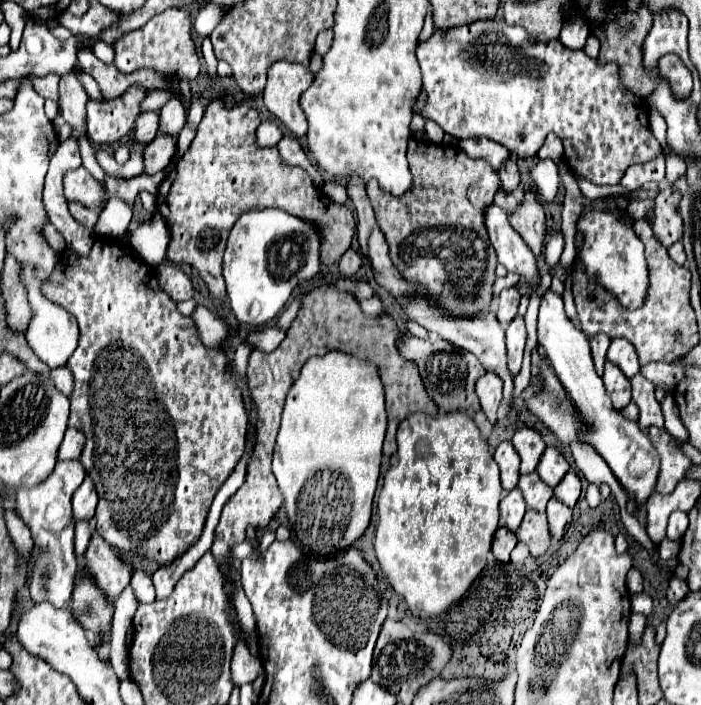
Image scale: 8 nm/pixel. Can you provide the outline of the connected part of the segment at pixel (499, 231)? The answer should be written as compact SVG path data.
M492 204L483 211L485 227L489 241L493 249L497 251L497 261L513 273L519 273L531 283L531 289L535 291L539 287L539 275L537 275L537 259L527 249L525 241L521 237L515 237L515 231L511 229L508 214L499 206Z

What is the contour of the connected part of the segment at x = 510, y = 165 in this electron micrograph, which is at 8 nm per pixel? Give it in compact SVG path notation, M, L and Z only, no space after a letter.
M509 159L505 165L501 165L497 173L499 173L501 185L503 185L503 189L507 193L513 191L519 185L519 167L517 167L517 163L513 159Z

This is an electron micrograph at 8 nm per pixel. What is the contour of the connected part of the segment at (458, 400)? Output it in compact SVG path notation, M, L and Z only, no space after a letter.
M403 333L401 341L397 343L397 349L399 349L403 359L409 359L411 363L415 363L419 367L419 375L425 383L429 397L441 409L457 411L461 407L465 407L465 409L473 407L475 411L479 411L479 401L477 401L477 395L475 395L475 383L485 373L485 367L479 363L479 359L475 359L473 353L457 349L455 345L449 345L447 341L441 341L439 337L417 339L417 337L411 337L411 335L407 337L407 333Z

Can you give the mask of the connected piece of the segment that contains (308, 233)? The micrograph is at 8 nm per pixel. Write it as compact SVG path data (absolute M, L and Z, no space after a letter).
M279 209L243 213L231 229L223 259L227 297L237 321L255 327L271 323L285 307L295 285L317 275L319 267L319 237L311 223Z

